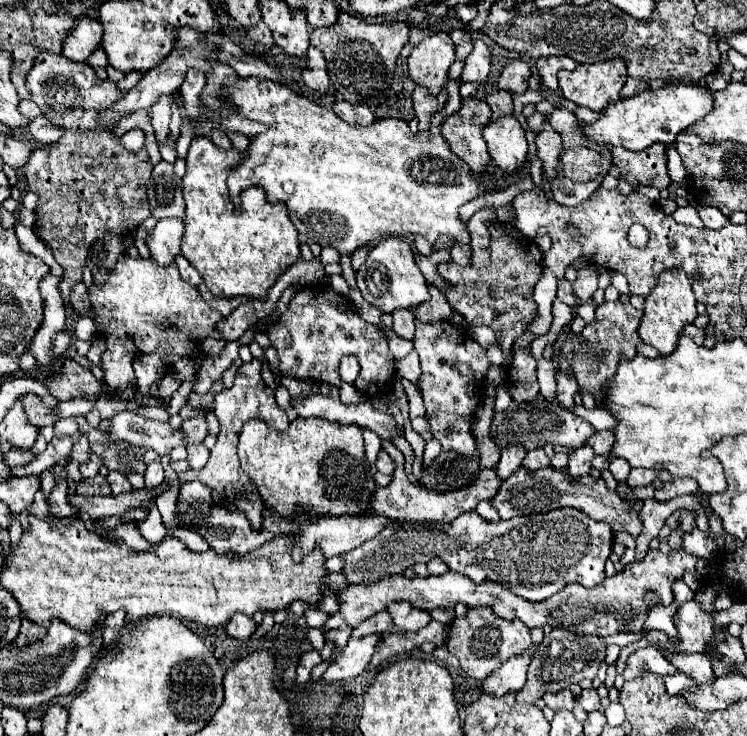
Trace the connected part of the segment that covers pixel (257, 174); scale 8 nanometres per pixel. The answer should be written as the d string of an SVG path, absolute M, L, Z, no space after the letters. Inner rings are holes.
M214 62L206 72L206 86L200 94L202 106L212 112L232 112L226 102L236 106L236 112L248 120L268 124L268 130L250 138L246 158L228 176L230 200L236 202L240 192L250 186L260 186L266 192L270 204L282 202L288 216L298 230L298 234L316 244L332 246L340 254L352 254L362 244L372 244L382 236L402 236L408 242L416 234L424 236L430 244L438 242L442 236L452 236L454 244L466 244L466 226L458 220L458 206L474 200L482 194L496 192L498 188L482 182L482 176L470 172L468 164L452 156L450 146L442 138L440 112L434 114L430 128L426 132L412 134L410 126L398 118L376 120L370 126L350 126L340 120L332 108L324 108L294 90L276 84L272 80L262 80L260 76L236 78L236 72L225 64Z

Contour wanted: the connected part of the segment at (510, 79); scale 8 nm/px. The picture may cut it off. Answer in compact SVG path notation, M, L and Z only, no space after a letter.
M514 60L508 66L504 66L498 88L514 92L514 94L524 94L528 90L528 78L530 78L530 66L522 60Z

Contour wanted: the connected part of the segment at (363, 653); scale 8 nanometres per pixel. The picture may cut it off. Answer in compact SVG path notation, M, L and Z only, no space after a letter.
M376 634L366 638L350 638L348 644L340 650L340 654L330 662L328 670L324 672L324 680L336 682L336 680L348 680L360 676L366 664L370 662L370 656L374 654L378 642L380 636Z

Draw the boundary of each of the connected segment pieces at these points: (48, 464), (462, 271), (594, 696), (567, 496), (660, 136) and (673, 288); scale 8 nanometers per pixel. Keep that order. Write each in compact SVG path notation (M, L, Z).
M54 436L48 444L48 448L42 452L42 454L36 454L34 460L30 464L24 464L24 466L16 466L12 468L12 472L16 472L16 476L32 476L32 474L42 474L44 470L52 468L54 464L62 462L66 456L70 456L70 450L72 450L72 444L74 444L74 436Z
M494 220L490 226L488 226L488 232L490 232L490 264L488 266L482 266L482 268L476 268L472 262L468 266L458 266L454 264L452 260L446 262L446 264L440 264L438 272L440 276L448 282L448 288L442 290L448 304L464 316L464 320L470 324L470 326L490 326L496 334L496 342L500 346L500 350L504 352L506 356L506 364L510 364L510 356L512 356L512 346L516 342L516 338L520 338L524 334L524 328L534 320L536 316L536 302L532 300L532 292L534 292L534 286L536 282L540 280L542 276L542 252L538 248L538 244L532 240L532 238L526 238L516 226L512 224L506 224L506 222L498 222Z
M586 688L582 690L580 694L580 704L584 706L586 712L592 712L592 710L600 710L600 696L594 688Z
M518 468L512 476L508 476L504 480L504 484L500 486L500 492L492 498L492 506L498 510L502 520L510 520L514 516L528 516L528 514L538 514L538 512L548 512L554 508L576 508L582 510L584 514L588 514L594 520L604 520L610 524L610 528L614 532L628 532L634 538L640 536L642 532L642 520L638 518L634 504L628 504L624 500L620 500L620 496L616 492L610 492L604 484L604 480L594 480L590 476L578 478L574 480L572 476L568 476L566 470L558 472L554 468L542 468L536 472L530 472L526 468Z
M668 84L662 90L644 90L638 92L632 98L624 98L618 102L612 102L608 110L602 110L600 118L592 124L584 124L584 134L594 144L606 144L606 146L624 146L628 150L644 150L652 146L654 142L662 144L674 144L674 138L686 130L690 124L700 122L710 110L712 110L712 96L708 96L708 88L700 88L698 84Z
M666 270L660 274L656 288L644 302L644 316L642 316L638 334L644 344L654 346L662 356L668 356L676 348L676 340L678 340L682 328L686 324L692 324L696 316L698 316L696 298L694 298L688 276L682 270Z

